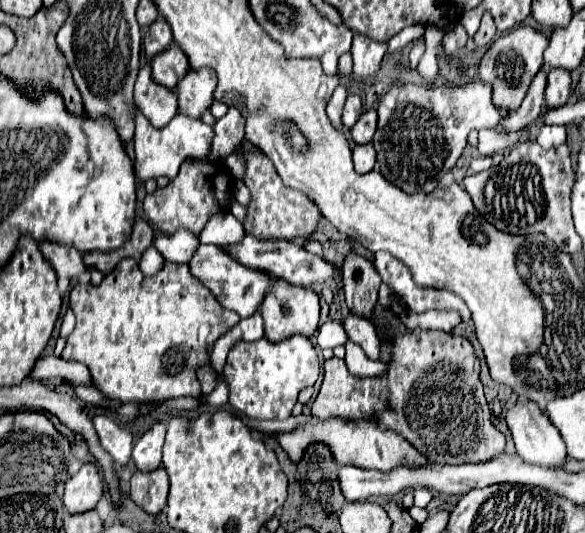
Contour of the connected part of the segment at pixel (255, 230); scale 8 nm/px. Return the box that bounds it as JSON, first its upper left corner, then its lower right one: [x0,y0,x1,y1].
[244,153,320,239]

